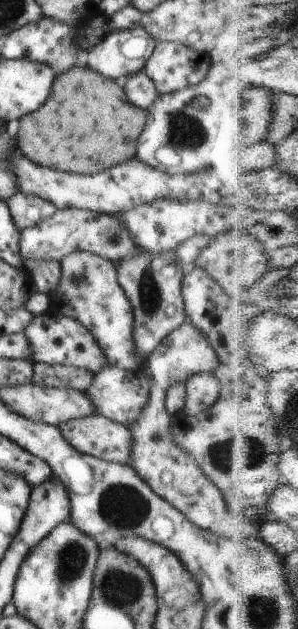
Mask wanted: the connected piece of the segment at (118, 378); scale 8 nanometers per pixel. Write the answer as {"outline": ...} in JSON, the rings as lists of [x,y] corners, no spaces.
{"outline":[[[112,365],[106,366],[102,372],[94,375],[94,380],[90,384],[90,388],[85,390],[94,406],[96,415],[102,415],[108,420],[119,422],[120,424],[130,424],[132,420],[138,420],[142,408],[148,402],[150,396],[149,379],[145,377],[142,372],[130,372],[126,369],[119,369]]]}

